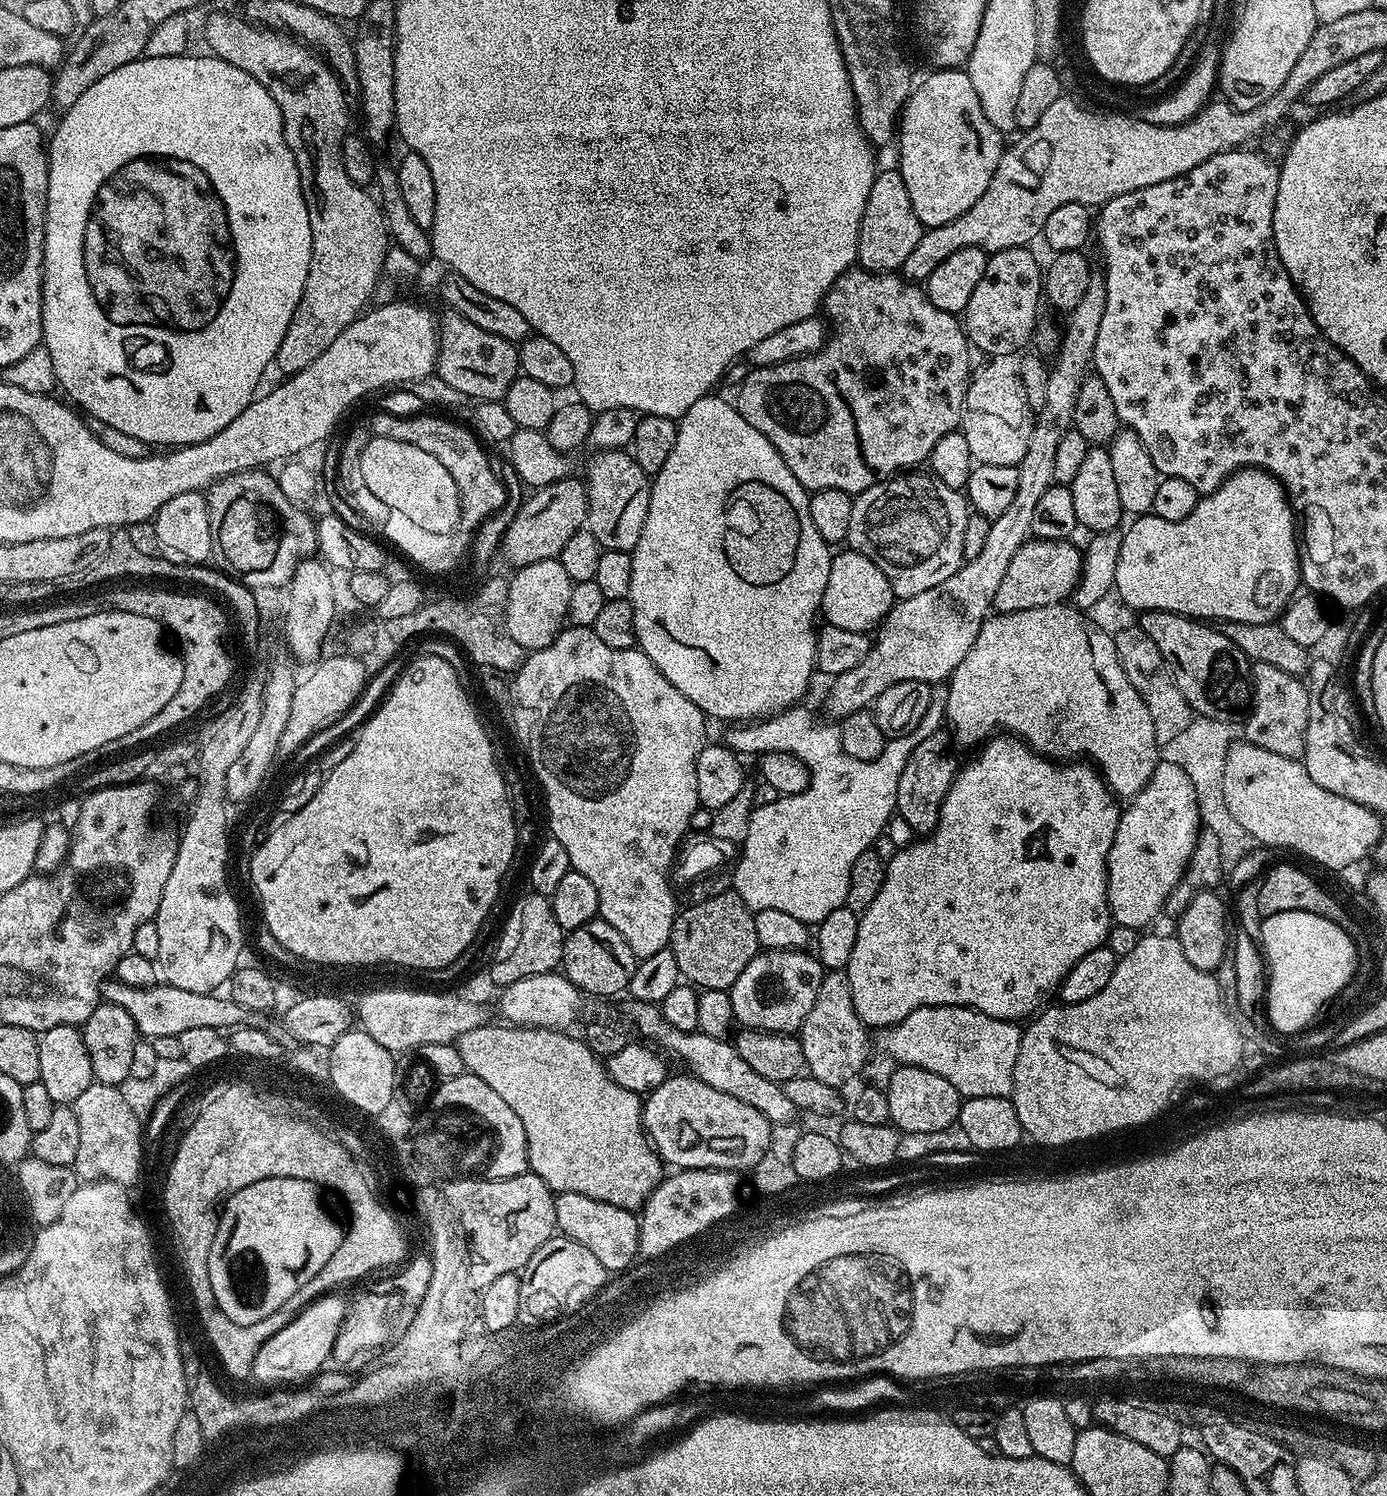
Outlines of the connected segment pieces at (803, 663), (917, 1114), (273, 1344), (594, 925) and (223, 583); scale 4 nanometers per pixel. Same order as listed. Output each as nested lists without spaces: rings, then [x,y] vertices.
[[[709,394],[698,398],[698,402],[694,402],[694,406],[690,406],[690,410],[686,410],[686,414],[680,417],[676,425],[674,450],[671,452],[670,458],[666,458],[666,466],[662,466],[662,470],[658,470],[658,474],[652,480],[650,510],[646,514],[646,526],[642,526],[642,538],[638,538],[638,546],[631,551],[632,569],[630,570],[630,590],[627,600],[633,606],[633,629],[636,632],[636,644],[640,651],[645,652],[650,658],[650,662],[654,662],[654,666],[658,666],[658,670],[666,678],[666,682],[670,682],[670,686],[682,690],[682,694],[686,694],[686,698],[690,698],[690,702],[694,702],[694,706],[698,706],[698,710],[702,710],[705,717],[712,719],[713,716],[716,720],[740,720],[736,722],[759,722],[799,705],[803,701],[800,699],[808,692],[808,683],[812,680],[812,668],[814,672],[817,667],[818,623],[816,624],[816,616],[818,620],[822,594],[826,590],[826,578],[830,578],[830,566],[832,565],[834,552],[830,545],[824,541],[822,534],[818,534],[818,529],[815,528],[814,522],[810,518],[809,493],[798,482],[798,478],[794,478],[794,474],[790,474],[790,466],[786,466],[786,462],[782,462],[782,454],[778,454],[778,450],[774,450],[772,443],[761,432],[754,430],[754,426],[750,426],[750,422],[746,422],[746,418],[742,418],[742,414],[737,410],[735,403],[728,401],[727,404],[722,397],[716,395]]]
[[[918,1066],[893,1067],[892,1077],[886,1083],[888,1101],[890,1102],[890,1121],[901,1133],[912,1136],[932,1136],[935,1132],[944,1132],[955,1125],[960,1118],[962,1097],[946,1078],[939,1074],[930,1074]]]
[[[329,1294],[322,1296],[306,1307],[279,1332],[264,1339],[257,1357],[254,1358],[251,1377],[254,1380],[276,1386],[280,1382],[313,1377],[329,1361],[338,1330],[347,1312],[347,1301]]]
[[[597,918],[586,922],[586,926],[578,926],[564,937],[563,975],[589,997],[627,993],[637,963],[638,957],[630,946],[626,946],[626,938],[622,938],[622,934],[618,934],[618,930],[614,930],[614,926],[605,920]]]
[[[116,530],[112,532],[108,557],[98,566],[98,573],[100,572],[100,576],[104,580],[112,580],[115,576],[165,576],[168,580],[189,580],[192,584],[201,584],[202,587],[209,588],[209,590],[204,589],[209,593],[217,592],[217,594],[212,594],[215,594],[229,609],[232,607],[240,615],[240,628],[244,631],[246,639],[258,639],[260,636],[260,608],[256,605],[257,593],[237,579],[235,575],[229,574],[227,571],[224,571],[225,573],[219,572],[216,568],[208,567],[212,566],[177,562],[164,554],[158,556],[142,554],[136,549],[134,542],[130,542],[130,534],[127,530]]]

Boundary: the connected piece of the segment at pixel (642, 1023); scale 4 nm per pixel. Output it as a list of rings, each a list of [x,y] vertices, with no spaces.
[[[632,1000],[629,1005],[628,1020],[636,1027],[636,1032],[640,1035],[637,1037],[643,1038],[653,1045],[661,1044],[661,1046],[656,1046],[663,1049],[665,1053],[673,1052],[678,1059],[685,1060],[691,1075],[706,1082],[706,1086],[714,1086],[714,1090],[722,1090],[722,1094],[731,1094],[739,1101],[746,1102],[746,1106],[752,1106],[754,1110],[758,1110],[758,1114],[765,1116],[771,1125],[792,1124],[795,1121],[798,1110],[794,1106],[794,1102],[790,1102],[790,1098],[786,1098],[783,1087],[770,1082],[770,1078],[762,1078],[762,1074],[756,1073],[751,1066],[747,1065],[739,1057],[735,1043],[729,1042],[727,1039],[710,1038],[710,1034],[699,1030],[695,1032],[677,1030],[676,1027],[670,1026],[670,1022],[666,1022],[666,1018],[660,1013],[657,1005],[637,1000]]]

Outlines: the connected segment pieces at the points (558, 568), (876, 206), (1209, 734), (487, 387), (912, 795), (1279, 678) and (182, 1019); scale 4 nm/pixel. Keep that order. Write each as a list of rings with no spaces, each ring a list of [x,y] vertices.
[[[558,558],[534,562],[525,568],[516,568],[513,573],[508,580],[504,625],[518,646],[528,652],[537,652],[550,646],[550,642],[554,642],[554,638],[564,631],[574,582]]]
[[[877,171],[874,186],[870,186],[870,198],[866,198],[866,210],[858,234],[856,258],[859,267],[866,272],[899,273],[925,230],[918,222],[918,214],[914,214],[914,206],[910,206],[910,194],[906,194],[906,182],[902,182],[900,171]]]
[[[1214,716],[1193,717],[1191,724],[1182,733],[1162,746],[1163,759],[1186,771],[1187,777],[1194,784],[1195,797],[1198,798],[1201,825],[1209,828],[1212,834],[1222,830],[1224,820],[1232,826],[1234,816],[1226,806],[1225,794],[1222,790],[1222,778],[1225,774],[1225,762],[1228,748],[1232,743],[1230,730],[1226,723],[1216,720]]]
[[[448,310],[445,313],[440,328],[440,353],[436,355],[435,375],[460,393],[466,394],[469,401],[503,401],[506,390],[510,390],[520,372],[517,345],[494,334],[486,334],[486,330],[474,326],[470,318],[462,318],[457,312]]]
[[[941,730],[928,735],[911,752],[910,761],[906,762],[906,767],[898,780],[897,815],[901,815],[903,820],[918,832],[917,835],[928,835],[936,828],[940,806],[953,784],[956,773],[959,772],[960,764],[950,756],[950,746],[952,747],[952,738],[947,731]]]
[[[1253,663],[1250,668],[1250,687],[1252,699],[1243,717],[1243,739],[1254,746],[1262,746],[1262,750],[1300,760],[1306,746],[1306,722],[1310,718],[1307,683],[1301,677],[1286,674],[1286,670],[1278,670],[1278,666]]]
[[[115,978],[105,981],[101,995],[107,1003],[122,1006],[134,1019],[137,1033],[152,1039],[154,1037],[179,1036],[183,1031],[195,1027],[209,1027],[210,1029],[230,1030],[234,1027],[250,1027],[263,1029],[267,1024],[267,1015],[262,1012],[246,1010],[238,1006],[229,997],[218,998],[215,993],[205,993],[181,990],[165,984],[155,984],[150,987],[126,986]]]

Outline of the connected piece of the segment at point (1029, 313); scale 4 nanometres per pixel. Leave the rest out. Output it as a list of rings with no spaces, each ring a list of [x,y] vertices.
[[[1025,246],[991,253],[986,270],[982,270],[982,279],[974,286],[970,302],[966,302],[962,313],[964,334],[969,345],[975,351],[977,348],[985,352],[985,357],[1017,355],[1033,343],[1040,300],[1042,304],[1042,264],[1036,261],[1032,250]]]

